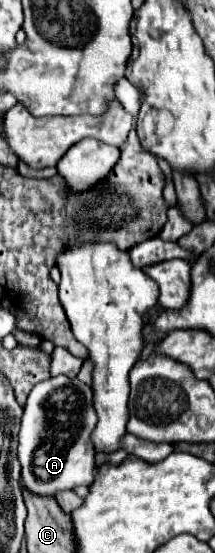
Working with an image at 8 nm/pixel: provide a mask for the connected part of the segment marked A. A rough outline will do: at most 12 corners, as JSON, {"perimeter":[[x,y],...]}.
{"perimeter":[[67,376],[31,390],[19,430],[25,490],[93,482],[97,414]]}

